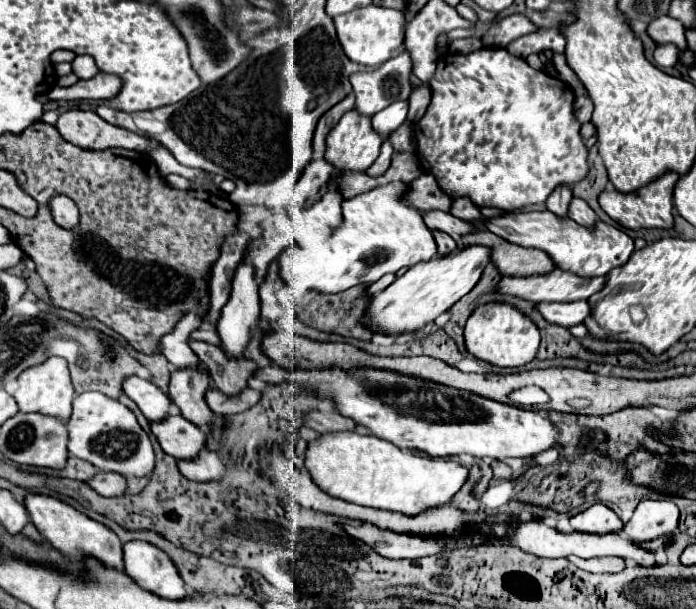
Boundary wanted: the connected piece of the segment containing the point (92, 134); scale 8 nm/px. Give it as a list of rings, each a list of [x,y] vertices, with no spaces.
[[[69,110],[63,112],[57,120],[57,130],[59,134],[79,146],[79,148],[131,148],[139,152],[151,152],[153,150],[153,140],[139,136],[135,132],[127,132],[125,128],[113,126],[99,118],[95,112],[85,112],[85,110]]]

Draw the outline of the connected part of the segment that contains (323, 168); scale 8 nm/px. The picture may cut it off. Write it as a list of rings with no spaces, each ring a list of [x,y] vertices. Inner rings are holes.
[[[323,158],[311,160],[309,166],[305,168],[301,180],[297,182],[295,192],[299,194],[299,198],[307,198],[309,194],[317,192],[317,188],[321,188],[331,174],[333,174],[333,166],[327,164]]]

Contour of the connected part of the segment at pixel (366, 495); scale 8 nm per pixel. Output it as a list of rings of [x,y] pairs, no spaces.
[[[357,432],[323,434],[317,442],[309,444],[305,466],[313,482],[335,498],[407,516],[417,516],[451,502],[469,476],[469,470],[455,460],[419,456],[377,436],[359,436]]]

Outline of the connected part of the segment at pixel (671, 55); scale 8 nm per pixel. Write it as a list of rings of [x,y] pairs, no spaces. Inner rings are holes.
[[[659,44],[653,52],[657,66],[675,66],[677,64],[677,52],[679,48],[675,44]]]

